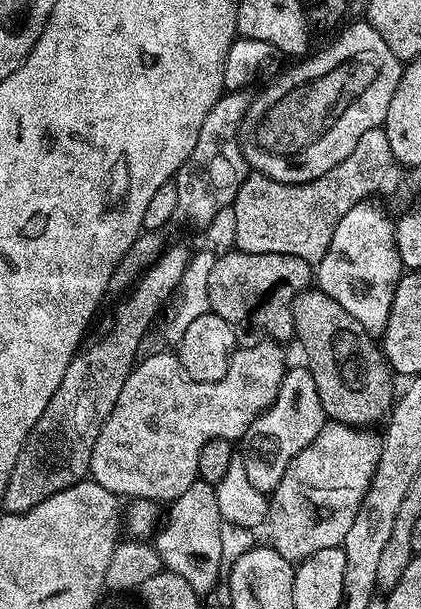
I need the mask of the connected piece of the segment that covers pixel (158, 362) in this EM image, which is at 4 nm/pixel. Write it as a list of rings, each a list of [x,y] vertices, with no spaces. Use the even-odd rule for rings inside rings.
[[[271,339],[259,340],[263,341],[247,345],[244,349],[243,346],[236,348],[225,375],[213,383],[192,381],[179,366],[179,358],[174,352],[155,353],[147,358],[144,356],[131,370],[129,379],[125,379],[125,387],[121,387],[121,395],[117,395],[117,403],[113,403],[113,411],[109,411],[97,435],[97,443],[93,443],[90,472],[93,480],[120,499],[156,503],[177,500],[199,476],[198,453],[205,443],[213,439],[238,442],[253,419],[261,416],[275,402],[289,362],[283,358],[282,344]]]

